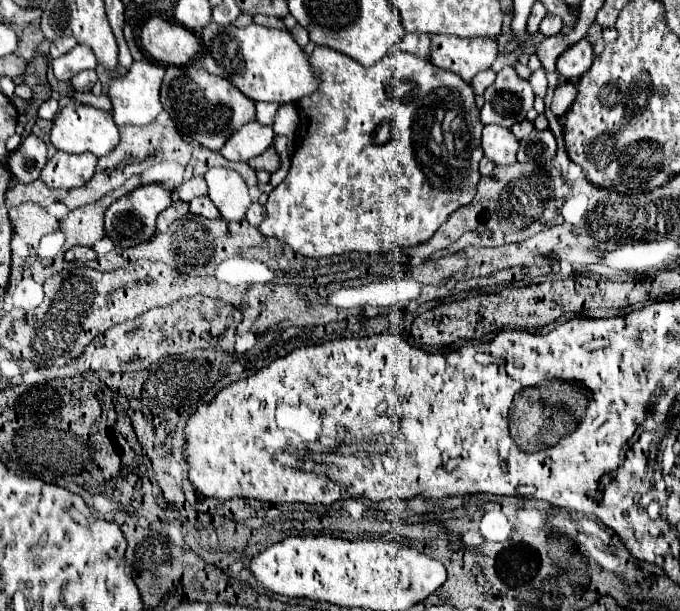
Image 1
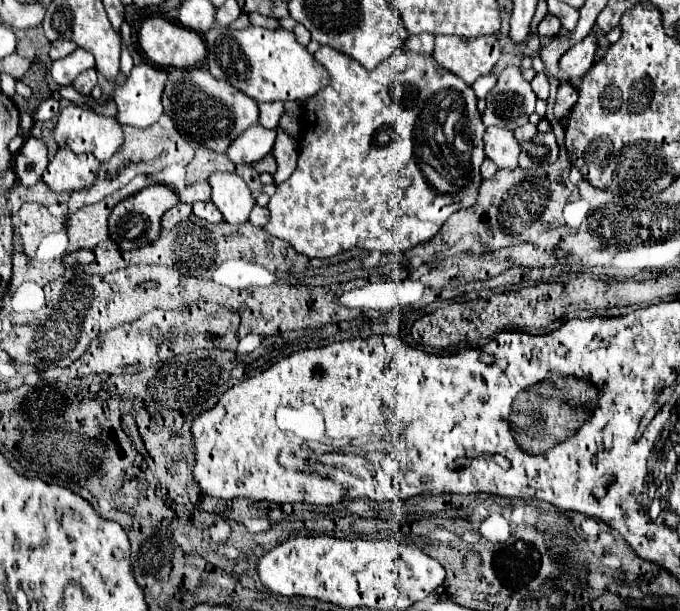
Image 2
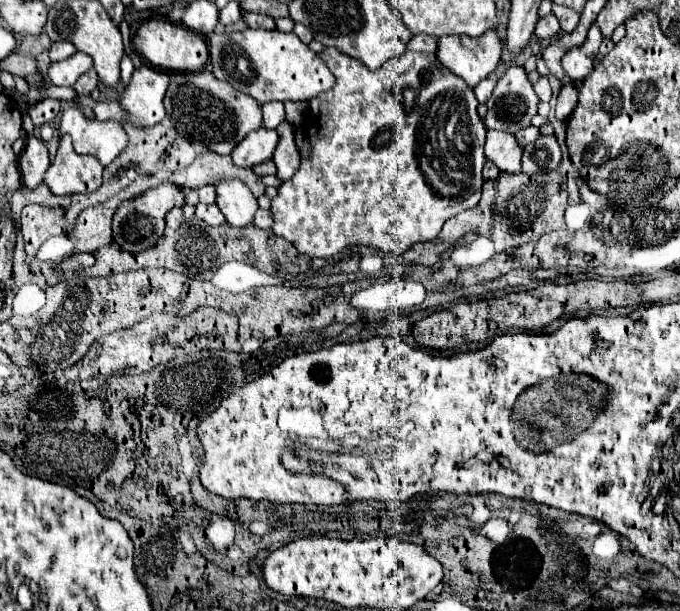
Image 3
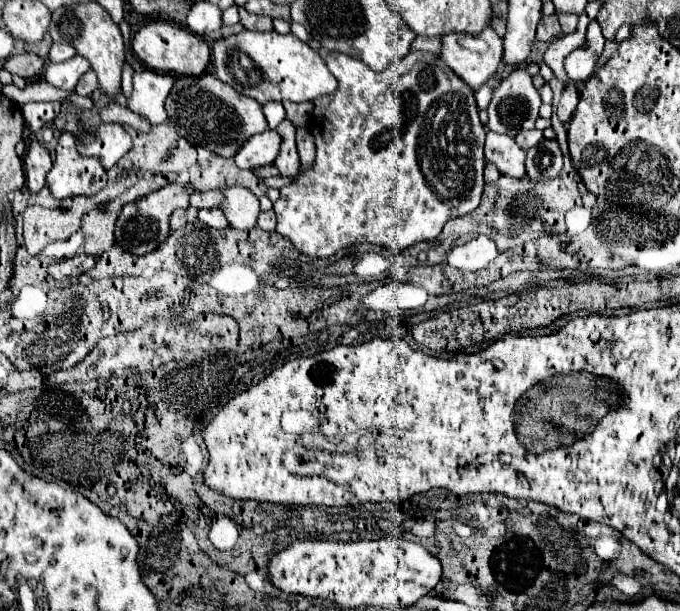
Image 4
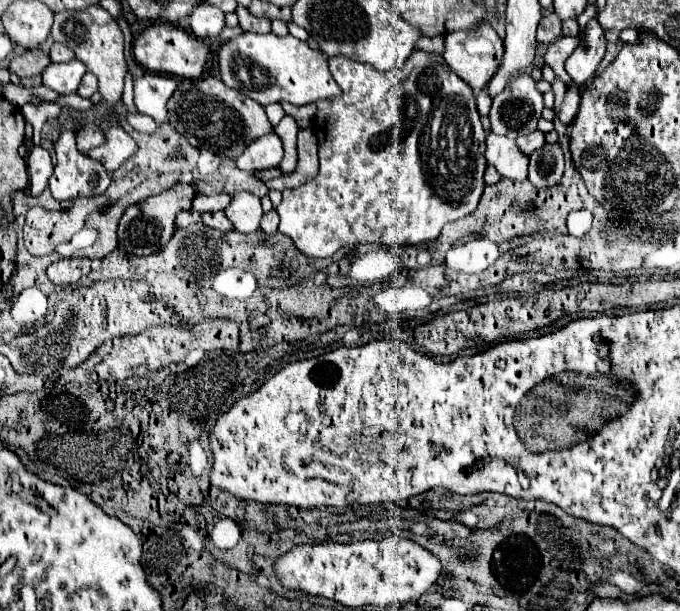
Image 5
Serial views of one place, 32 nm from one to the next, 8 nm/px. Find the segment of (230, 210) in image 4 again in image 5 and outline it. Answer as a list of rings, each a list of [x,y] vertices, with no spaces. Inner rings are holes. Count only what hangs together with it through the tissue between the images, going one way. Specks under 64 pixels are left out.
[[[238,192],[232,196],[232,204],[224,212],[234,228],[244,234],[254,234],[260,230],[260,220],[264,216],[260,198],[250,192]]]

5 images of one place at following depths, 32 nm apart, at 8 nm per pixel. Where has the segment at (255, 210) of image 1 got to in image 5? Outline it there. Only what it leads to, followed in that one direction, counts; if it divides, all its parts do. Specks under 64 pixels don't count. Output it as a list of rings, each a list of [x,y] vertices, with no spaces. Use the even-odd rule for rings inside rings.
[[[270,210],[270,212],[264,214],[260,226],[262,226],[262,230],[264,230],[266,234],[276,234],[276,232],[278,232],[278,224],[280,224],[278,212],[276,212],[276,210]]]

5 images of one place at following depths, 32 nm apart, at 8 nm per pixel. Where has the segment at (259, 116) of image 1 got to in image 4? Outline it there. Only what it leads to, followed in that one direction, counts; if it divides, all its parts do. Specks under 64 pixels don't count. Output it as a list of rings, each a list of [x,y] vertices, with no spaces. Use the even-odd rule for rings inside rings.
[[[270,102],[270,104],[264,106],[264,116],[268,120],[268,126],[276,128],[284,120],[286,112],[284,112],[284,106],[280,102]]]

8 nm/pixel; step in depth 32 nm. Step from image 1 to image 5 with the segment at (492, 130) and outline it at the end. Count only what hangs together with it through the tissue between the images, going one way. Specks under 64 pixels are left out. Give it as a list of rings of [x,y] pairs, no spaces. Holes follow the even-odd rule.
[[[488,134],[486,146],[486,160],[498,170],[502,178],[510,178],[514,182],[528,180],[528,156],[522,154],[512,140]]]

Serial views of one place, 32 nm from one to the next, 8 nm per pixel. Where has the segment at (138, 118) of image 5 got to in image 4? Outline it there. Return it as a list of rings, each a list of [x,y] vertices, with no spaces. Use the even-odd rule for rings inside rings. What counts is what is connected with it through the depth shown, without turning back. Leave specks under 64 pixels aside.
[[[115,102],[109,103],[100,110],[100,118],[105,123],[129,124],[132,128],[140,130],[140,132],[150,132],[150,130],[154,128],[154,126],[148,124],[142,116],[136,116],[134,112]]]

